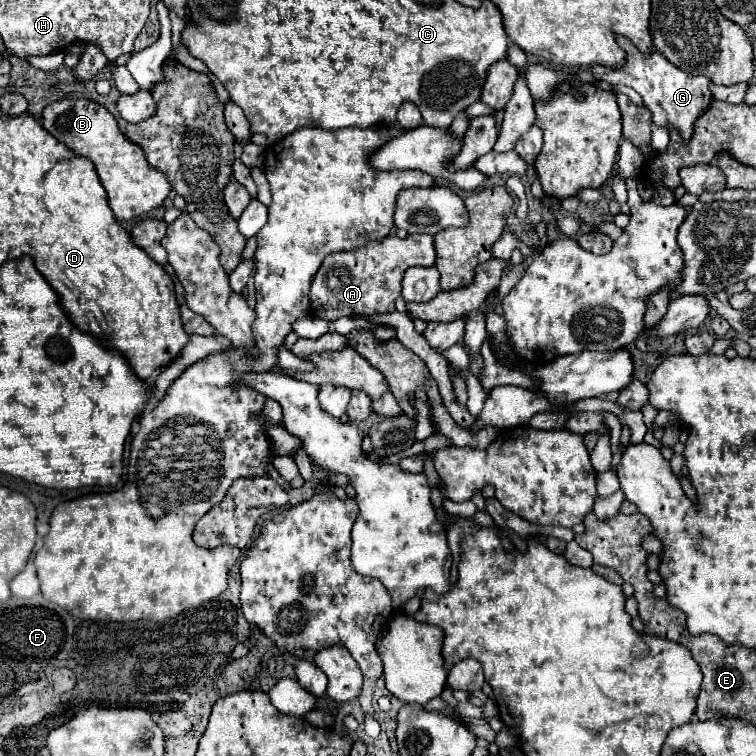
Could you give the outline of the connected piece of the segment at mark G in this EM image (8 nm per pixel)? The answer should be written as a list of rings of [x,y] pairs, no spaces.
[[[616,36],[616,40],[618,40],[618,44],[622,48],[626,48],[626,64],[622,68],[618,68],[618,70],[606,68],[606,66],[594,66],[592,68],[594,76],[598,76],[600,82],[606,82],[606,84],[626,84],[626,86],[634,88],[644,98],[646,108],[652,112],[652,120],[658,126],[672,124],[672,126],[676,126],[680,130],[680,134],[684,136],[684,140],[688,140],[692,136],[692,130],[694,130],[694,120],[712,102],[712,94],[708,90],[710,78],[690,76],[690,74],[678,70],[658,50],[652,50],[650,54],[642,54],[624,36]]]

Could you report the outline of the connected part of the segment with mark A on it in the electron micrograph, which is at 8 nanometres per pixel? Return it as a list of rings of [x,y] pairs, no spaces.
[[[410,234],[404,240],[388,236],[384,240],[368,242],[366,246],[360,246],[360,250],[330,254],[330,258],[324,258],[324,266],[320,266],[312,280],[312,314],[324,320],[336,320],[340,316],[370,316],[394,310],[404,272],[410,266],[434,266],[434,260],[434,240],[428,234]]]

